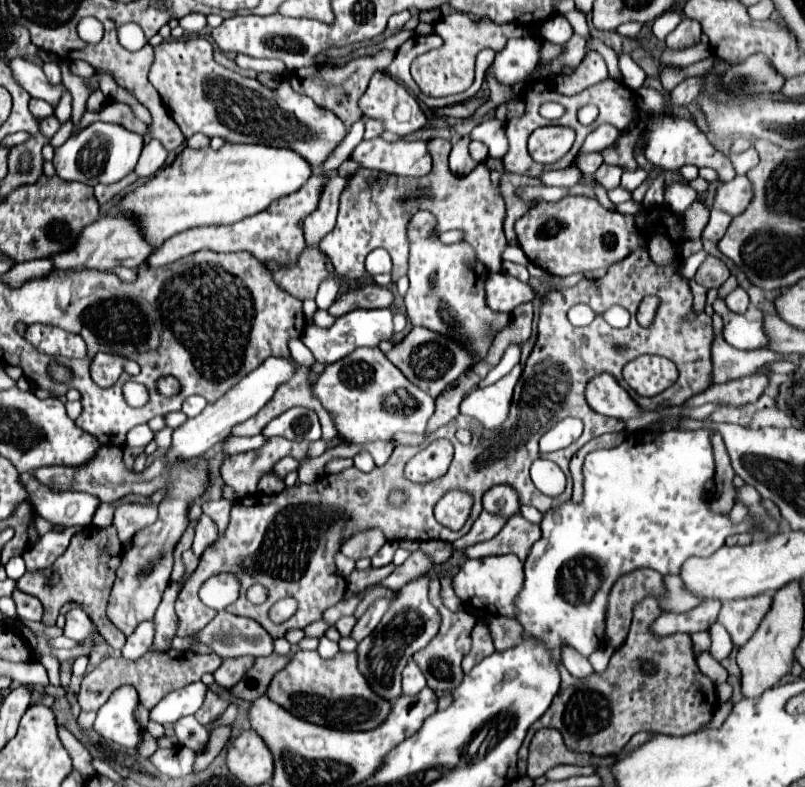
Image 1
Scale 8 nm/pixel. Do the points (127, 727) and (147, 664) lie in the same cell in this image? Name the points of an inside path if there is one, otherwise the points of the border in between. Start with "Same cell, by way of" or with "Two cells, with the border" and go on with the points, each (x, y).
Two cells, with the border (97, 712), (102, 705), (108, 702), (113, 692), (123, 686), (135, 687), (139, 693), (141, 704)

